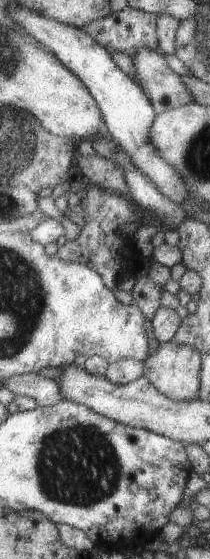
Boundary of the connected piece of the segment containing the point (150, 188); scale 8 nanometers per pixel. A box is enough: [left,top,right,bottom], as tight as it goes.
[97,120,190,228]

